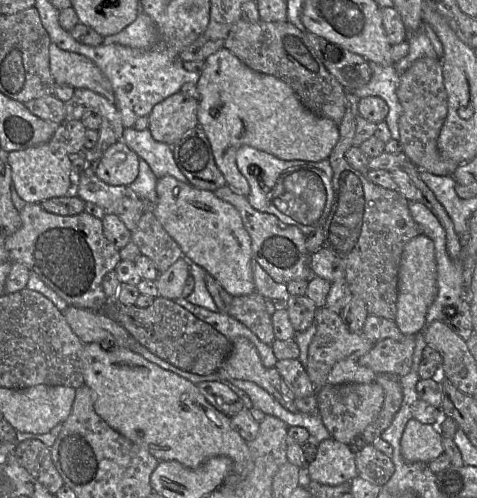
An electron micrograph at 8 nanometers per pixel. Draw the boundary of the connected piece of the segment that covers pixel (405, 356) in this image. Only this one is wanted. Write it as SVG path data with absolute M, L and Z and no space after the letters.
M404 335L401 340L384 339L357 361L376 374L405 376L411 370L415 348L415 335Z

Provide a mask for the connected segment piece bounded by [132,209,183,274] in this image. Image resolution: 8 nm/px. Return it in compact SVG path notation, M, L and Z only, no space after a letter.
M152 209L145 210L137 227L132 231L132 241L141 254L154 262L160 274L183 257L180 246L166 232Z

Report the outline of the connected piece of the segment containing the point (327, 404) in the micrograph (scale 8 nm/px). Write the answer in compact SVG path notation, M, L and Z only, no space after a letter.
M376 381L367 384L326 385L316 393L318 414L331 437L349 445L351 440L370 425L380 413L385 400L384 389Z

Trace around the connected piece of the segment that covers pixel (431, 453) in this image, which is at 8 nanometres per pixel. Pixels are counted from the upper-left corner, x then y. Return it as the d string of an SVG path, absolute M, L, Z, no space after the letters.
M410 419L401 438L401 455L406 462L428 464L444 453L442 439L437 425Z

